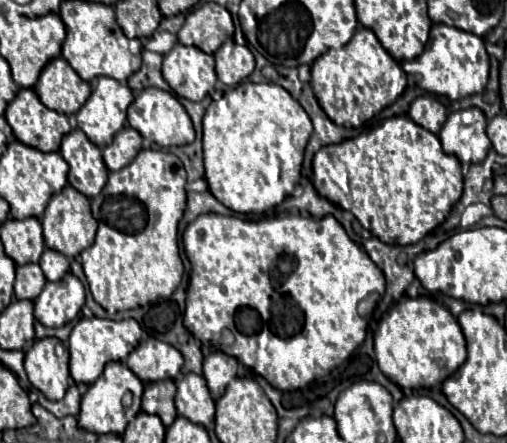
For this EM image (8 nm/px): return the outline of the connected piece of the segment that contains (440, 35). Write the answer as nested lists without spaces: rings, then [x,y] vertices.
[[[433,25],[425,51],[413,61],[405,61],[401,69],[427,93],[445,95],[451,101],[457,101],[485,89],[489,79],[489,55],[481,37],[455,27]]]

